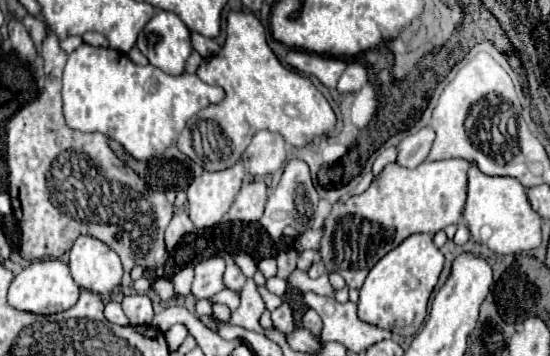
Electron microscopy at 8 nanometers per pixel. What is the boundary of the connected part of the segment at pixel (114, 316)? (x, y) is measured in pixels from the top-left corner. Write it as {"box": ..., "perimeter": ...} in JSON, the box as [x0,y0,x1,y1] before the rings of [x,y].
{"box":[104,302,128,326],"perimeter":[[[108,302],[106,304],[106,310],[104,310],[104,316],[108,322],[112,324],[118,324],[118,326],[126,326],[128,324],[128,318],[124,316],[124,312],[120,310],[120,304],[118,302]]]}

